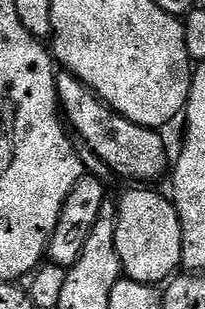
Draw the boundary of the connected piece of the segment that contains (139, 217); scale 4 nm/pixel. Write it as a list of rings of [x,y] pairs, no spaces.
[[[154,188],[130,189],[134,190],[116,202],[116,252],[125,277],[158,286],[173,279],[182,266],[182,221],[167,195],[157,194]]]

